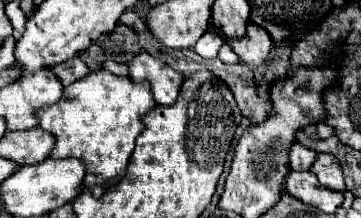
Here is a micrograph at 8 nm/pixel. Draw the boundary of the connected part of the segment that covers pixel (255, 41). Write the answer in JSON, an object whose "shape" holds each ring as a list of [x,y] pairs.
{"shape":[[[249,24],[245,38],[241,38],[241,40],[229,40],[227,44],[233,48],[233,52],[243,62],[247,62],[251,66],[261,66],[261,64],[265,64],[271,48],[273,48],[273,38],[261,26]]]}

